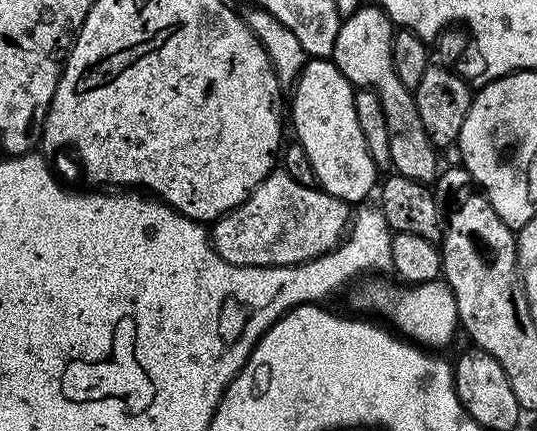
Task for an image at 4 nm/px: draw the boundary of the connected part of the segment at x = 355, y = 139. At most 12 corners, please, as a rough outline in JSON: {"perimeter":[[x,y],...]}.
{"perimeter":[[309,58],[290,95],[294,139],[319,190],[349,205],[377,190],[356,91]]}

